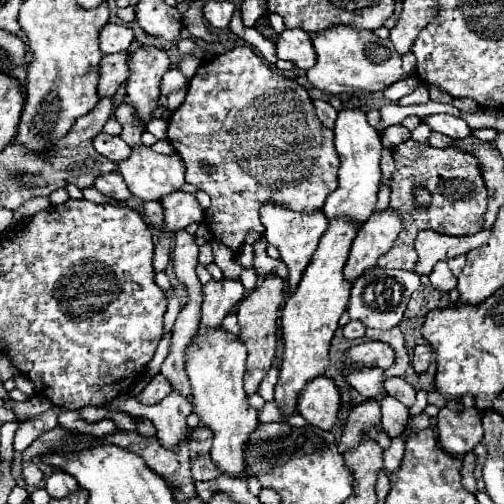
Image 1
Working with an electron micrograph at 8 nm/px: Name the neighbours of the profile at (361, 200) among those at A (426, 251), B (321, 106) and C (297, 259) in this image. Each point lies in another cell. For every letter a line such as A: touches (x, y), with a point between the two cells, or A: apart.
A: apart
B: touches (335, 120)
C: touches (325, 216)

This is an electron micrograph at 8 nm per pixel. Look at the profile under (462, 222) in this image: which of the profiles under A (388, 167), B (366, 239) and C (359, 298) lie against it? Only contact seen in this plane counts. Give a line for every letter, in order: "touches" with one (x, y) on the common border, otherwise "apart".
A: touches (394, 164)
B: touches (397, 234)
C: touches (394, 268)

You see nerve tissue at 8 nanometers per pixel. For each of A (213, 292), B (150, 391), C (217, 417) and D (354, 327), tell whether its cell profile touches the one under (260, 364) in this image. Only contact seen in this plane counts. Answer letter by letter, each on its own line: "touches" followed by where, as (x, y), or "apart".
A: touches (240, 301)
B: apart
C: touches (245, 364)
D: apart

